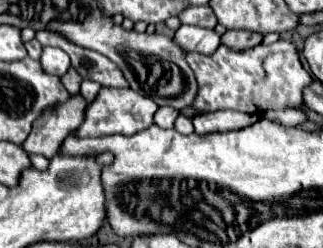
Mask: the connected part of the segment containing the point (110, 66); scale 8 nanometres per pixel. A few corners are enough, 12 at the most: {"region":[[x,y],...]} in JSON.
{"region":[[41,30],[43,46],[59,46],[87,80],[127,88],[123,72],[103,54],[75,46],[61,34]]}

